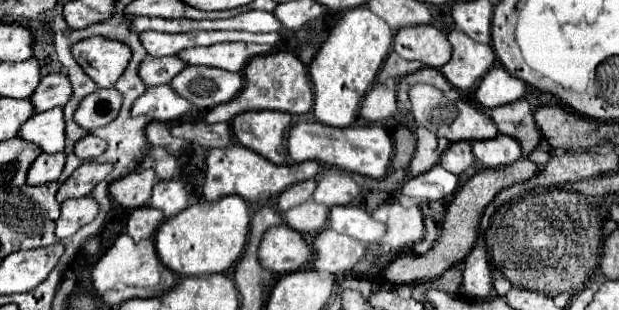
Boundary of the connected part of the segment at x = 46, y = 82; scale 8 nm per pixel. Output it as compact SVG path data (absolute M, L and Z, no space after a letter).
M50 73L40 79L40 85L36 87L34 95L30 97L34 103L36 113L48 111L54 107L62 107L72 97L72 85L68 75L64 73Z

